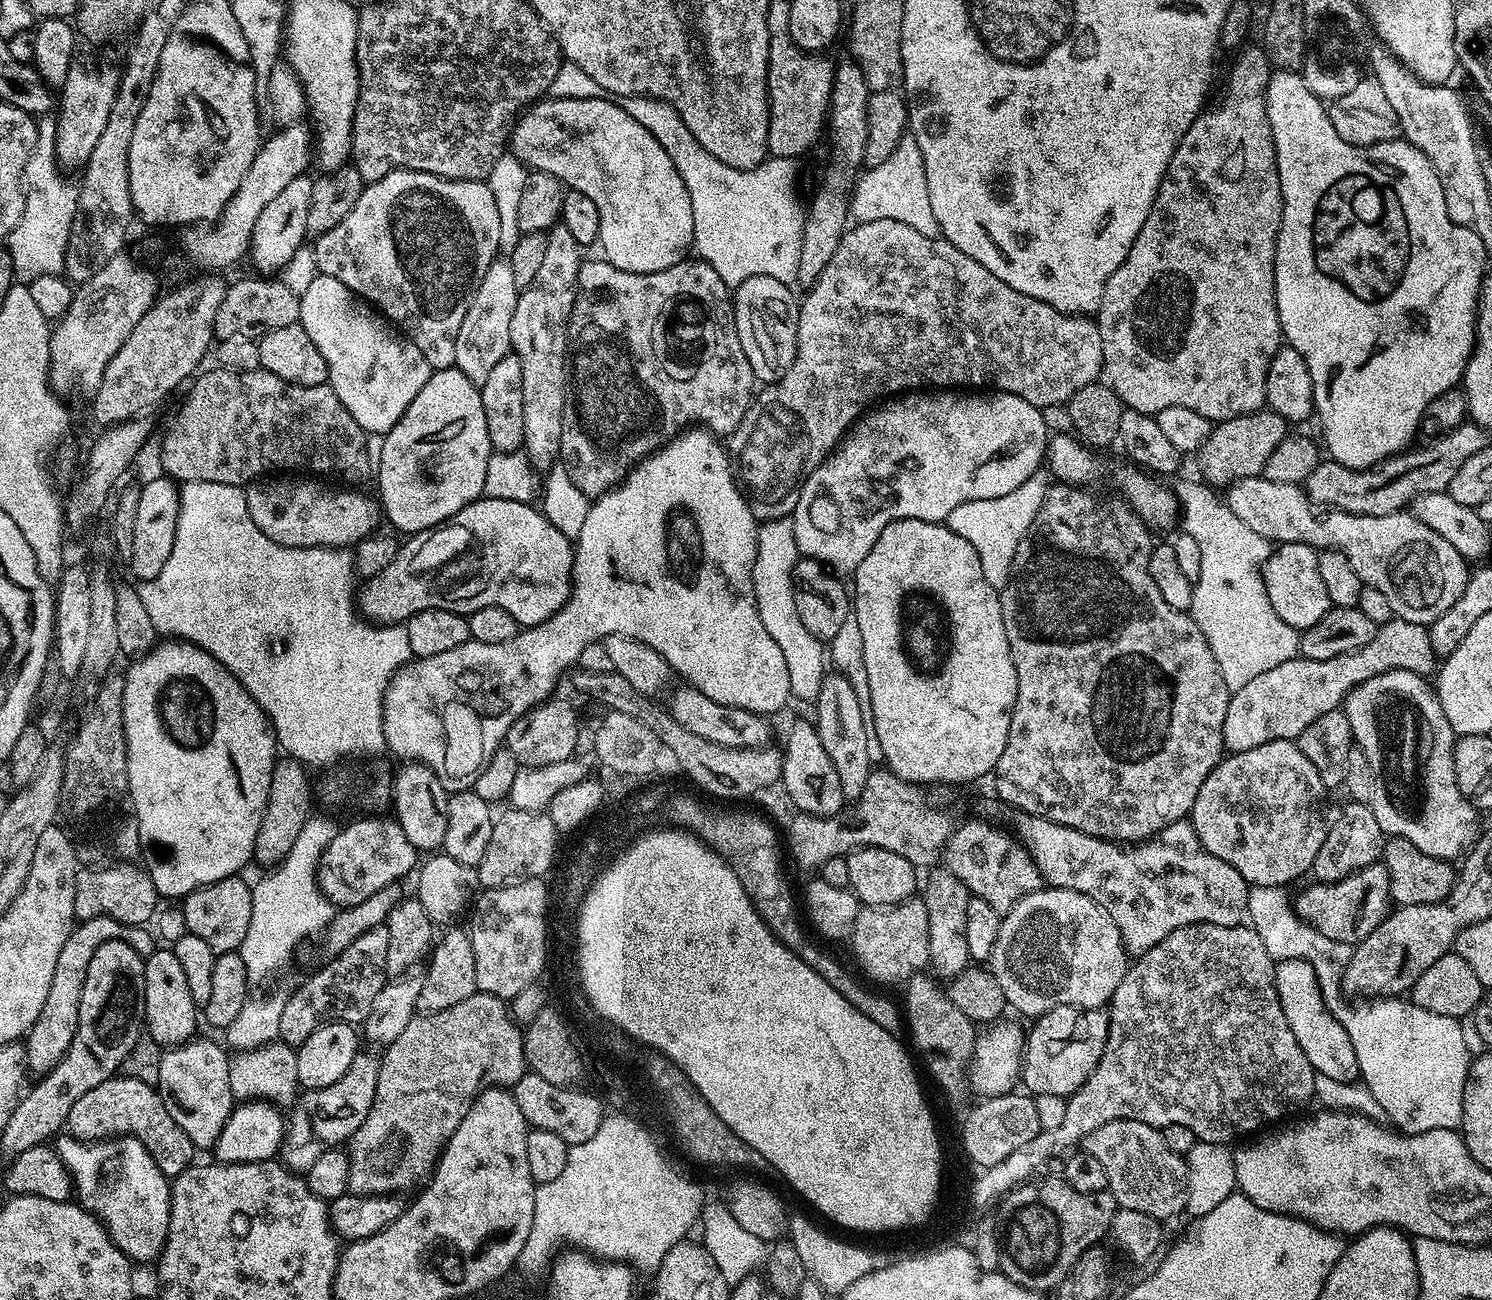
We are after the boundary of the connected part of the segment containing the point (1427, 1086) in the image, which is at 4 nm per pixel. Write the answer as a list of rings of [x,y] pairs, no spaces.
[[[1252,886],[1248,889],[1247,919],[1262,938],[1262,946],[1266,946],[1266,954],[1270,954],[1274,962],[1304,959],[1314,968],[1325,1006],[1345,1027],[1346,1033],[1353,1042],[1360,1067],[1359,1079],[1369,1088],[1371,1094],[1374,1094],[1374,1098],[1382,1102],[1383,1109],[1390,1114],[1392,1124],[1399,1131],[1411,1134],[1426,1130],[1459,1129],[1462,1125],[1462,1094],[1470,1063],[1468,1040],[1464,1037],[1463,1026],[1460,1025],[1463,1023],[1454,1016],[1430,1014],[1430,1010],[1422,1010],[1422,1006],[1412,1003],[1408,998],[1364,998],[1359,1002],[1349,1002],[1344,989],[1340,987],[1340,977],[1344,975],[1346,966],[1350,962],[1353,945],[1334,942],[1334,938],[1326,938],[1326,934],[1314,930],[1305,920],[1300,919],[1290,907],[1288,891],[1289,889],[1284,886],[1279,888]]]

